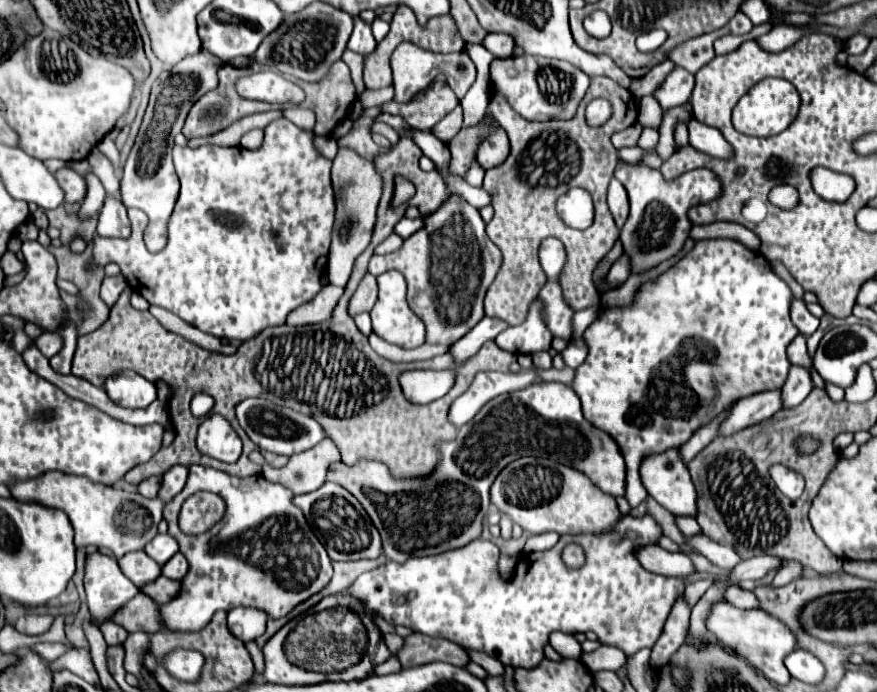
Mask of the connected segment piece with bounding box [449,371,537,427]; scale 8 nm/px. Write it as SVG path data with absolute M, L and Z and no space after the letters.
M519 371L519 373L479 373L471 387L453 401L451 411L449 411L449 421L455 423L457 427L465 425L467 421L471 421L481 407L491 401L497 395L503 393L511 393L517 389L523 389L531 383L537 381L535 371Z

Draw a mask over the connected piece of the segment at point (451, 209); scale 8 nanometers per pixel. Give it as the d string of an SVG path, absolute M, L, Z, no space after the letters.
M449 193L449 197L429 215L425 215L423 227L413 233L409 239L403 241L401 249L389 255L373 255L369 261L369 273L381 275L383 271L401 271L407 279L407 301L409 307L421 321L425 323L425 343L455 343L463 335L467 335L473 325L483 319L483 297L495 279L497 271L501 267L501 251L497 245L487 237L485 233L485 221L479 215L479 209L469 205L465 199L461 199L455 193Z

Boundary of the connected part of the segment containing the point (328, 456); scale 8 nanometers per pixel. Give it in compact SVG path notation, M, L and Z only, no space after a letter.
M325 439L315 447L293 455L289 463L281 469L267 465L267 461L259 451L251 451L249 459L261 465L265 479L269 479L271 483L281 483L283 487L289 487L295 495L299 495L299 493L311 493L319 489L325 483L329 465L341 461L341 453L335 443Z

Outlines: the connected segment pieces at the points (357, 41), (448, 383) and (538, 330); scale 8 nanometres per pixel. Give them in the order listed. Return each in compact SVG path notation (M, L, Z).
M357 15L353 17L353 33L351 33L351 39L347 43L347 47L355 53L361 53L361 55L369 55L373 49L375 49L375 39L371 35L371 27Z
M441 369L441 371L407 371L399 377L403 395L411 403L431 403L455 385L455 369Z
M535 301L531 305L531 311L529 311L529 317L521 323L521 325L515 325L515 327L509 327L505 329L503 333L497 335L495 343L509 351L509 353L537 353L537 351L549 351L551 349L551 331L545 327L543 319L541 319L541 303Z

